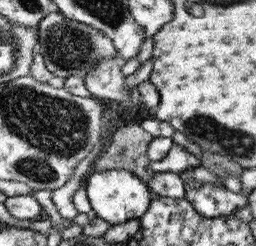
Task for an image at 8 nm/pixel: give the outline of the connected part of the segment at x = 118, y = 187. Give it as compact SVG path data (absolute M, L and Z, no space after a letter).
M128 170L93 171L87 177L85 190L96 216L106 220L111 225L140 219L153 201L150 188L147 187L144 179Z

